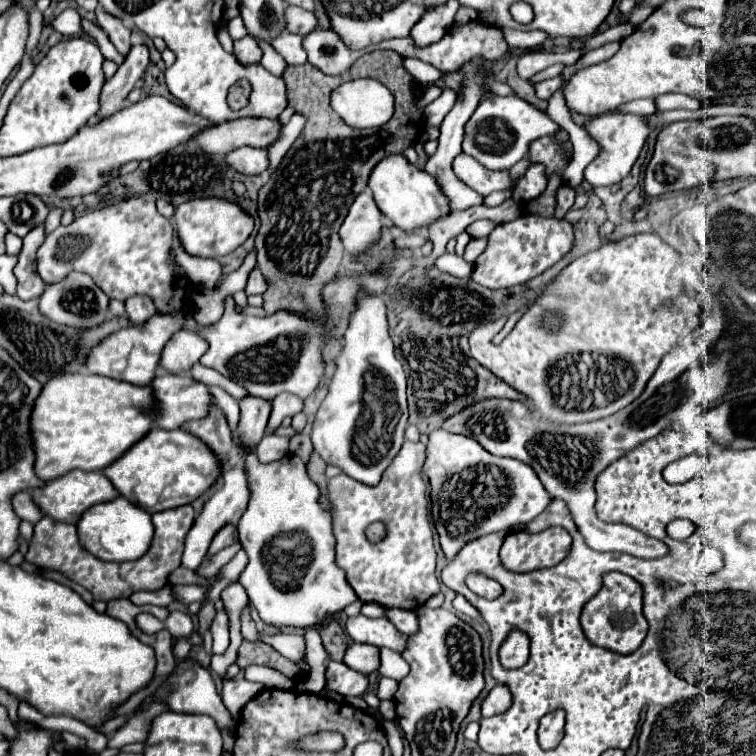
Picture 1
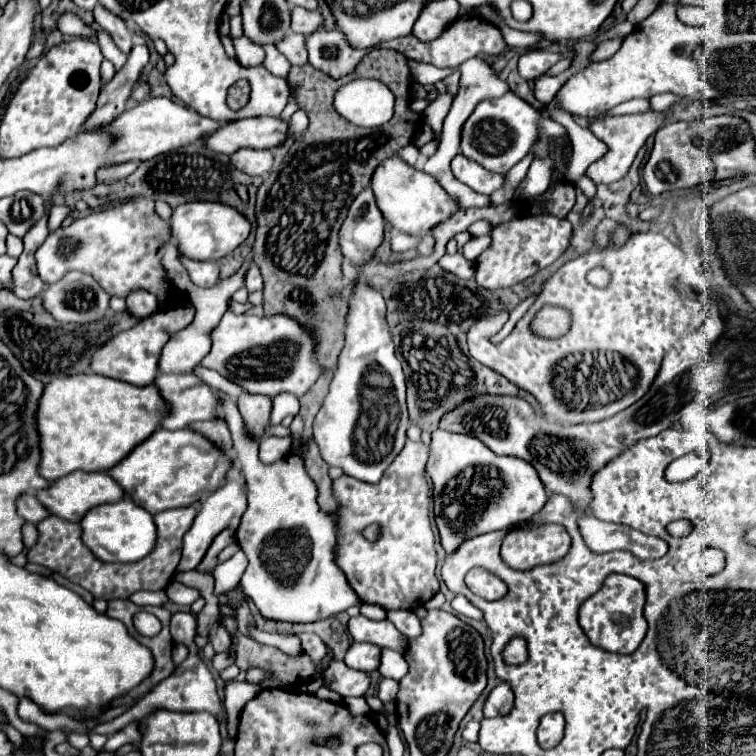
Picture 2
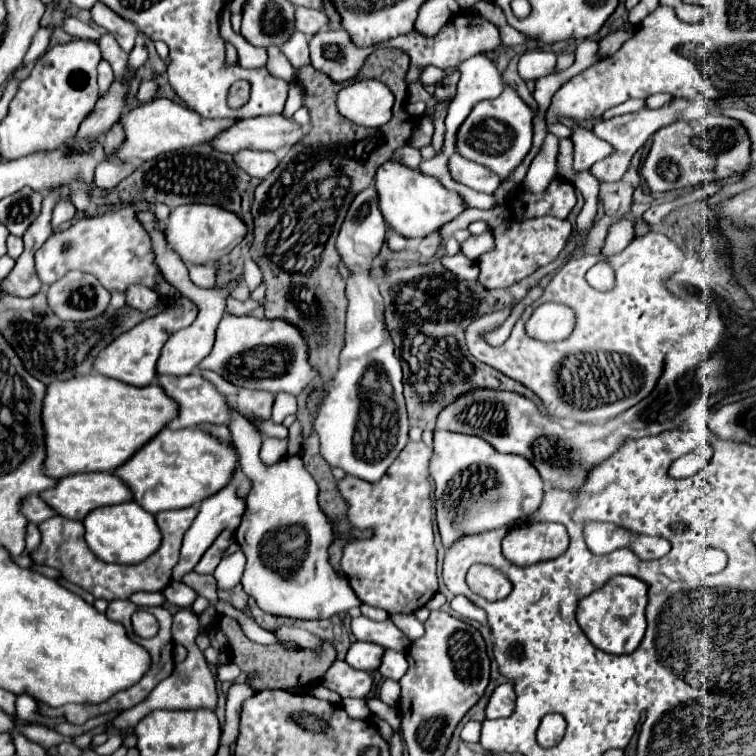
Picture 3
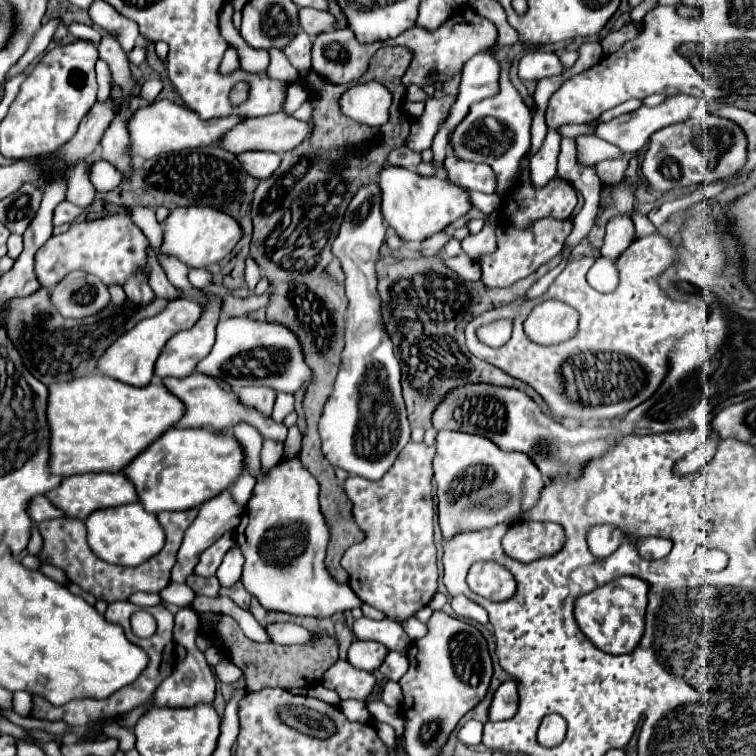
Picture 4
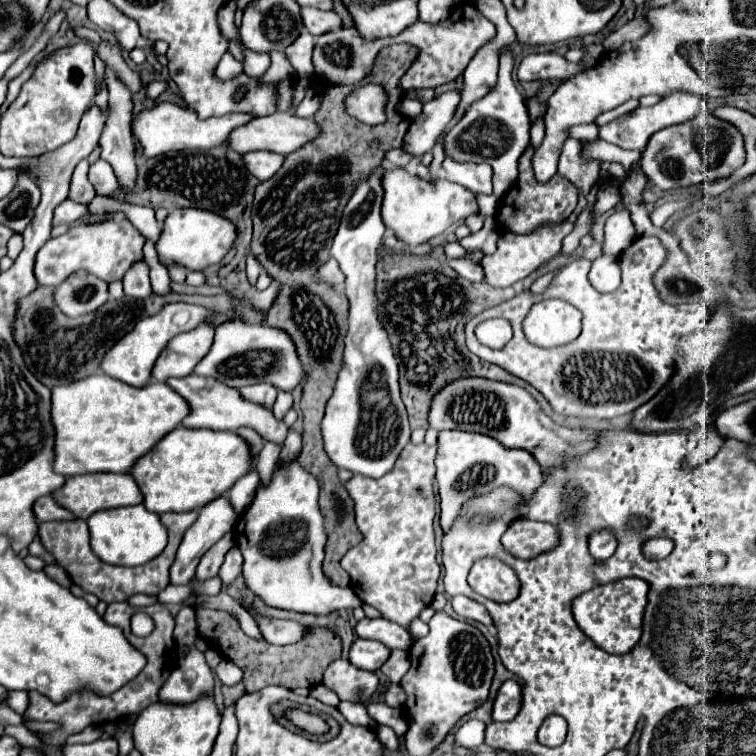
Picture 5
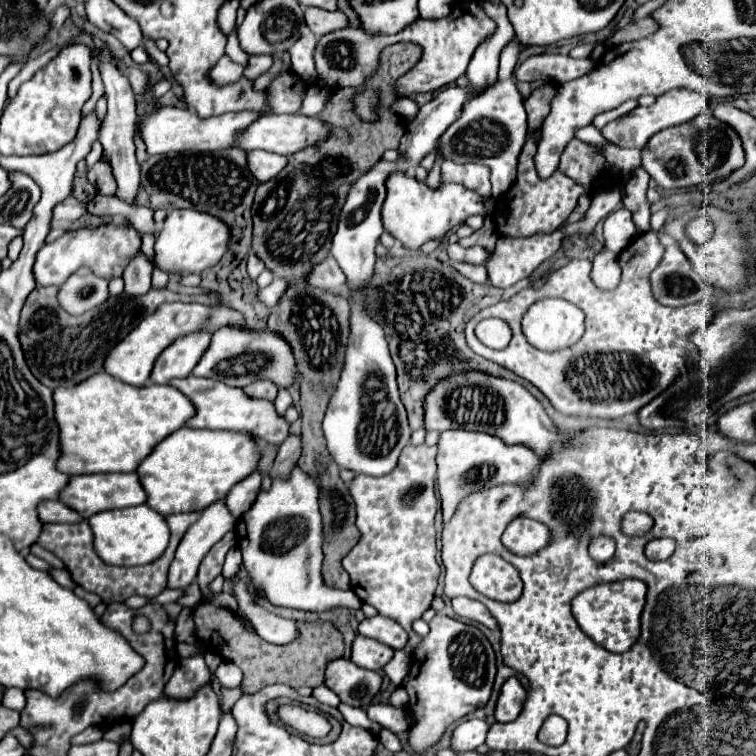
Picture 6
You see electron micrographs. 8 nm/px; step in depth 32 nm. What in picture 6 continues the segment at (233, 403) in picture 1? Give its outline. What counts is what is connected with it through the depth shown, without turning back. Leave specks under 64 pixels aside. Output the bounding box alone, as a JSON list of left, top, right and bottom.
[236,466,360,612]

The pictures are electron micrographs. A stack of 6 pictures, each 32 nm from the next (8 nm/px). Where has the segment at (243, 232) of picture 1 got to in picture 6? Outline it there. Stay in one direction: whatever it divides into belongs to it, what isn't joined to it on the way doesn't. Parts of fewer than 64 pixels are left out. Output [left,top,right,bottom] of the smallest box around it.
[154,210,232,274]

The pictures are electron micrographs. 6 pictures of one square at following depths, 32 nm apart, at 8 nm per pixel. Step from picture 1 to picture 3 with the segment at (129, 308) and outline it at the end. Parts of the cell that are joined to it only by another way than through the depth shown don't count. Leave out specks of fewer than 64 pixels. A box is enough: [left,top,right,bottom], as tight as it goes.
[126,284,156,312]

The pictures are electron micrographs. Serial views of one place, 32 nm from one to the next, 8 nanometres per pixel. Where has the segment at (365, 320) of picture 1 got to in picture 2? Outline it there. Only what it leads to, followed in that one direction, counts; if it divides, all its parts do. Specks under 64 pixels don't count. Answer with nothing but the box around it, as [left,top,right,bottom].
[312,282,410,484]

